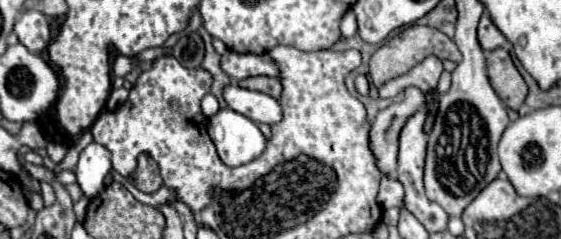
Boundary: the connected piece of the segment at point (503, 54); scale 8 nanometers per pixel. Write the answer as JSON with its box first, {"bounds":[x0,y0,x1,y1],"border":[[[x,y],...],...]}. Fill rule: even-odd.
{"bounds":[487,49,527,111],"border":[[[495,49],[487,53],[487,73],[501,101],[509,109],[517,111],[527,97],[527,85],[505,49]]]}

